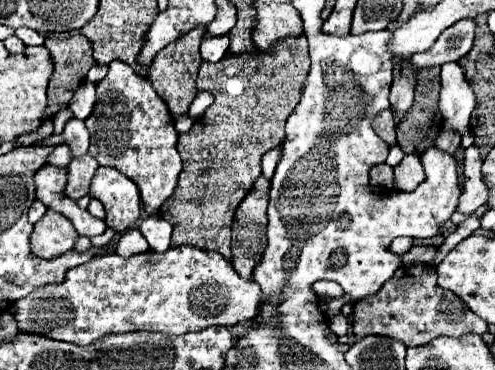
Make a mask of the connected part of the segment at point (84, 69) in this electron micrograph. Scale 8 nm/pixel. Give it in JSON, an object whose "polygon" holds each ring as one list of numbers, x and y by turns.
{"polygon":[[85,36,73,38,47,38,45,48,51,52,55,72,51,74,47,88,45,116,51,118,59,110,67,108,75,90,85,82,85,76,95,60,91,56,91,42]]}

